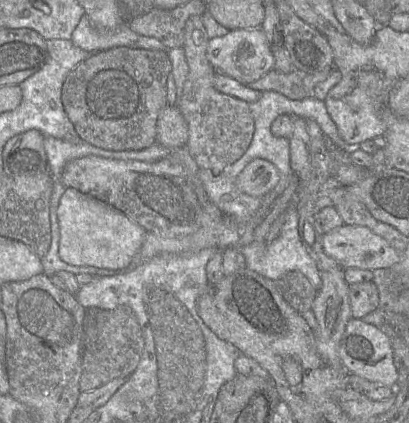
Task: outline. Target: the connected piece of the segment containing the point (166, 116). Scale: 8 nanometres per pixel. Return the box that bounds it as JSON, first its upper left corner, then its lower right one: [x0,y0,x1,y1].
[156,105,188,149]

